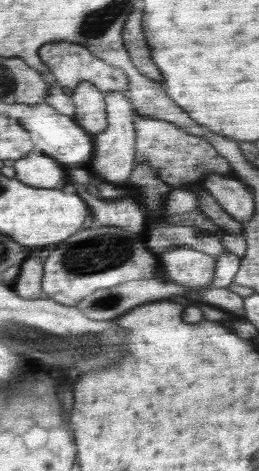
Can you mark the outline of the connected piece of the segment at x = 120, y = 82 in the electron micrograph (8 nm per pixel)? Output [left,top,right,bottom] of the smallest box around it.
[39,41,129,96]

